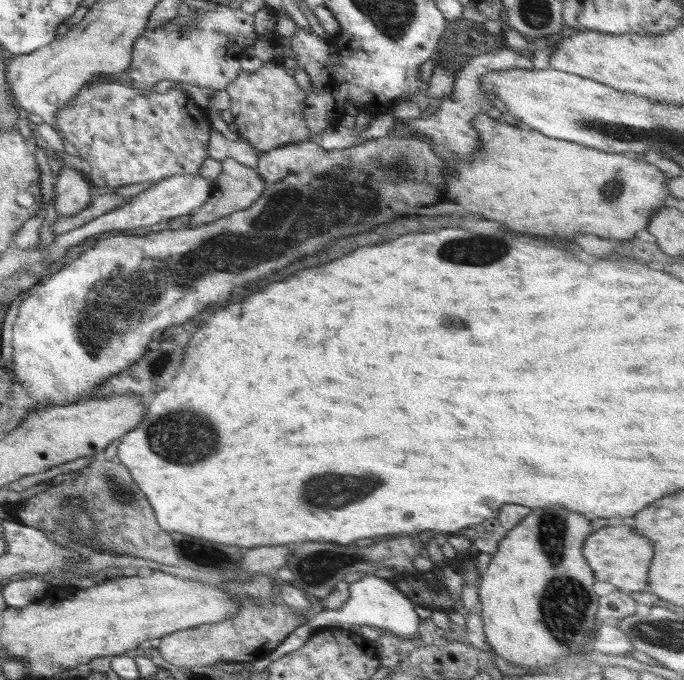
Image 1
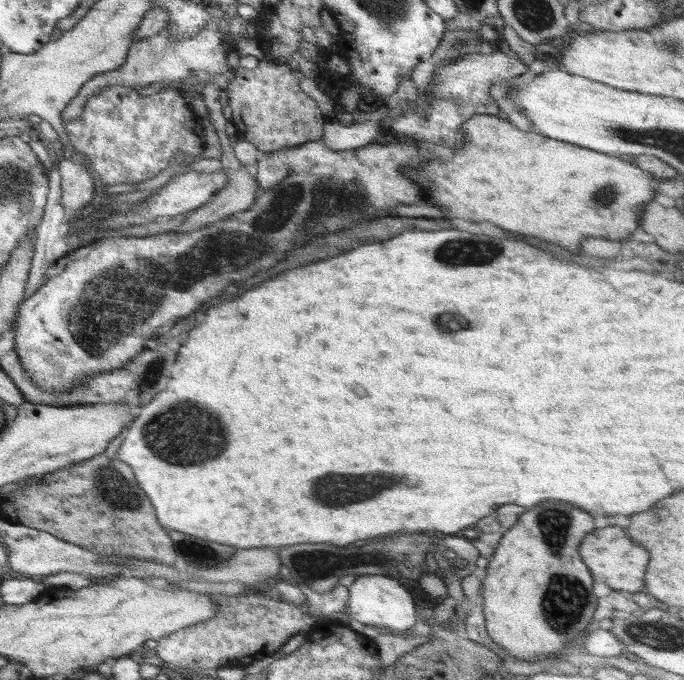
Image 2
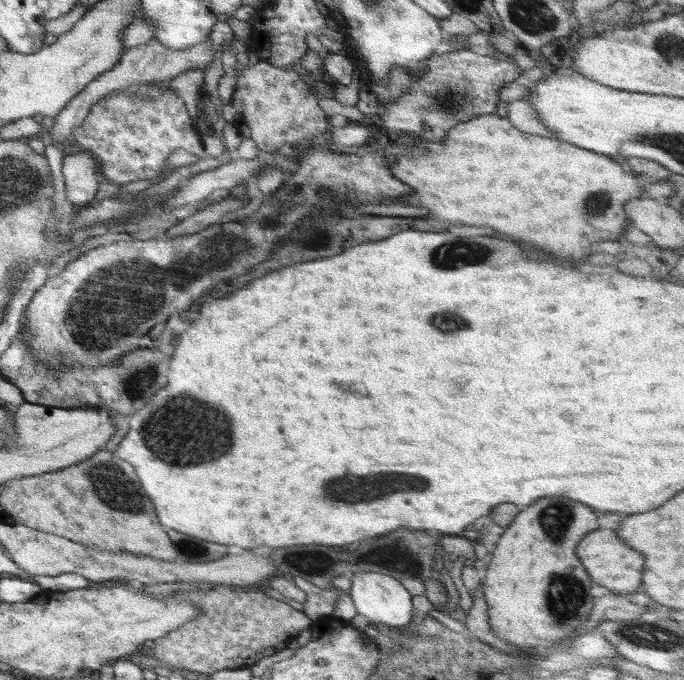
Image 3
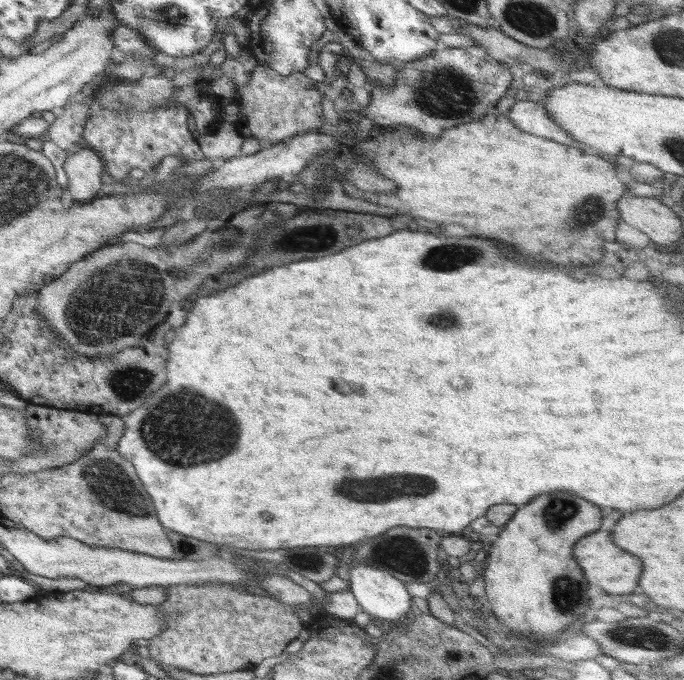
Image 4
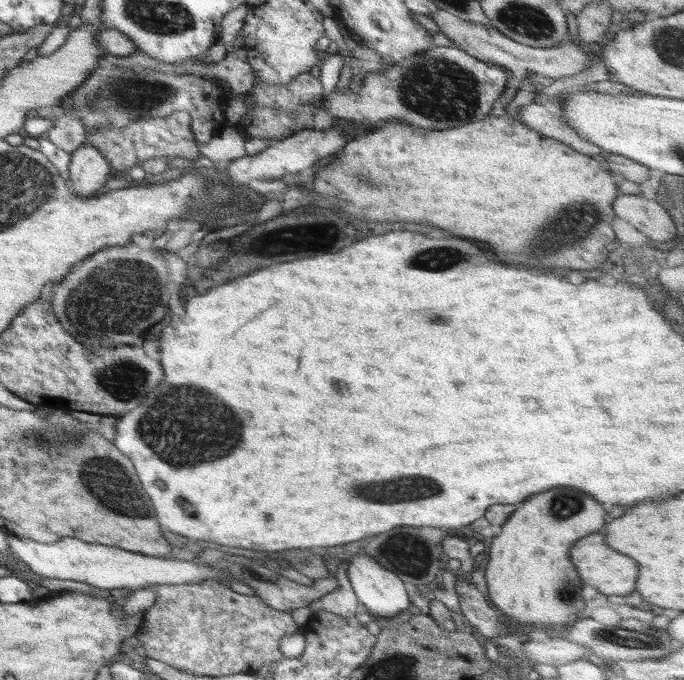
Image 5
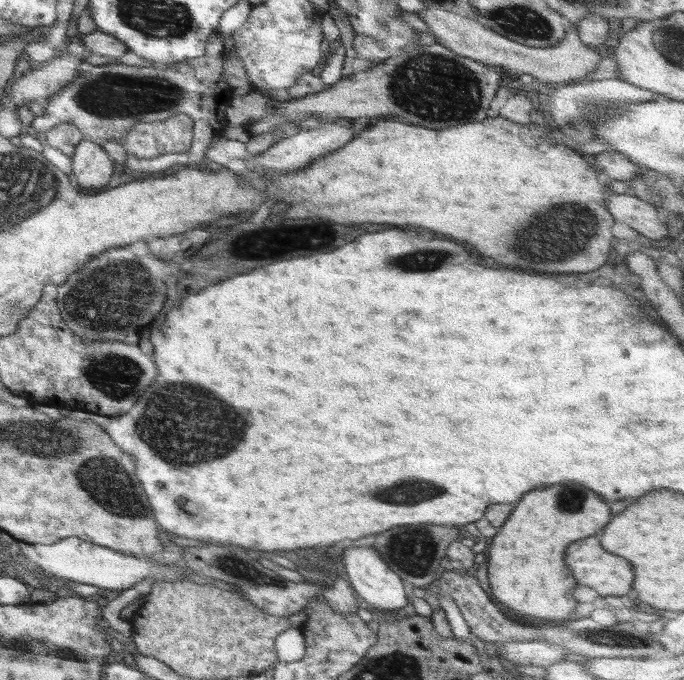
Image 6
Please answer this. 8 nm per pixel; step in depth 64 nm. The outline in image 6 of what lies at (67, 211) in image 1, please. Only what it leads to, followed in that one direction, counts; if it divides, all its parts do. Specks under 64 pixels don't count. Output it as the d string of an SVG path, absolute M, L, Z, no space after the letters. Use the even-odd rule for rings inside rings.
M82 139L71 157L73 184L81 191L103 190L114 172L114 162L102 145Z

